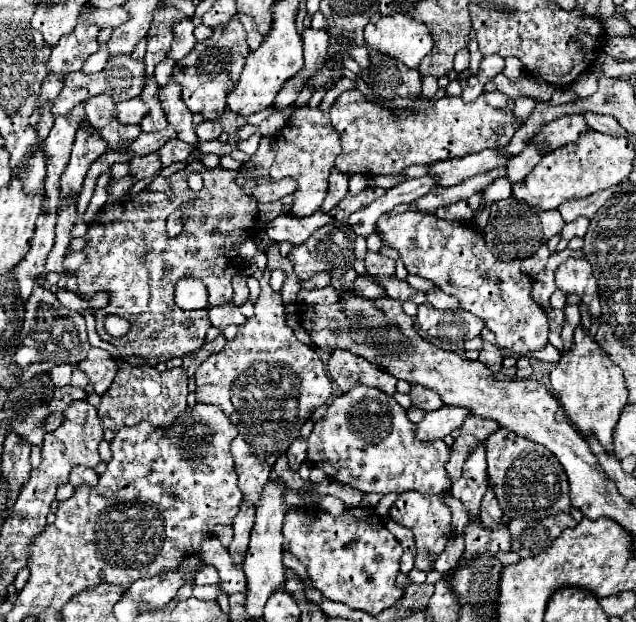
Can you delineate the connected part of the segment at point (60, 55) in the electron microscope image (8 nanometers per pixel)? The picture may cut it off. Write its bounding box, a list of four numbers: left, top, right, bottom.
[49,17,99,75]

